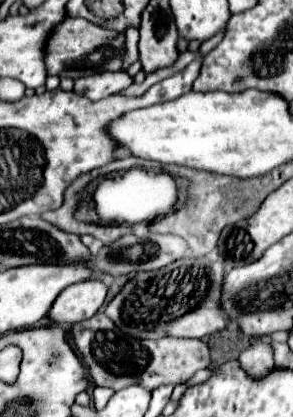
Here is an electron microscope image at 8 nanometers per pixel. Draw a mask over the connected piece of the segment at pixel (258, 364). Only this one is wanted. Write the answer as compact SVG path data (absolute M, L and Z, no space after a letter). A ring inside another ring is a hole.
M257 343L245 349L239 355L239 363L245 369L245 373L249 373L254 379L265 377L275 368L271 347L263 343Z

